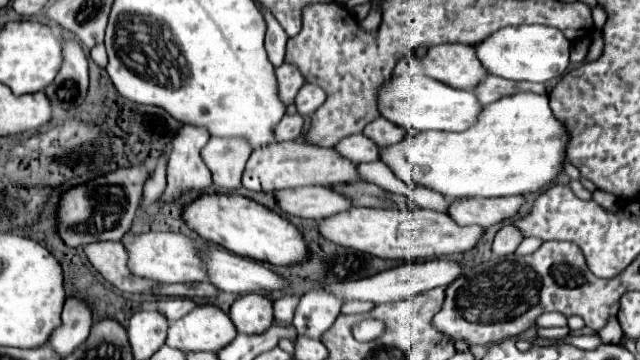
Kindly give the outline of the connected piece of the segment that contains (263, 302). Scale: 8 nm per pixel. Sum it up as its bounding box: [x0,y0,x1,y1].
[230,295,272,335]

